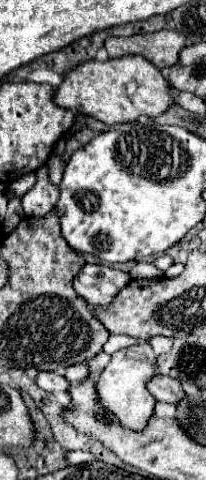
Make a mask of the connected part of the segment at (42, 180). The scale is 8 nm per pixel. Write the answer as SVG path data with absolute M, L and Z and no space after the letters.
M46 166L40 168L40 172L36 172L36 174L38 174L36 186L32 190L28 190L26 196L22 198L22 208L26 216L36 213L44 216L48 212L48 208L54 208L54 204L60 196L60 190L48 182Z

